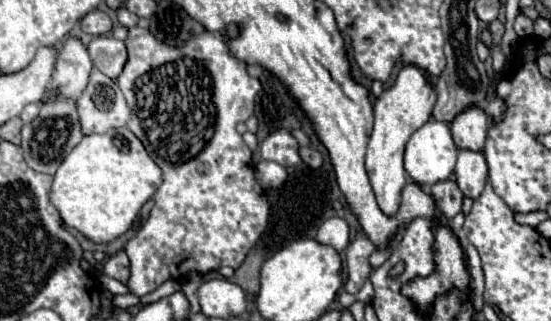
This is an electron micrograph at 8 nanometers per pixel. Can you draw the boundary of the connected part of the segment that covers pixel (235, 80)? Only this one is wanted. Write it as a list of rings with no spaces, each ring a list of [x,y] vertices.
[[[229,24],[225,34],[205,30],[201,34],[193,34],[181,46],[169,46],[139,26],[129,28],[125,38],[129,58],[117,78],[117,86],[133,112],[127,128],[143,142],[153,162],[163,170],[163,184],[153,196],[155,206],[151,208],[149,220],[125,248],[131,260],[131,278],[127,288],[135,296],[151,294],[165,280],[179,282],[191,270],[207,274],[219,266],[239,268],[251,246],[267,228],[269,202],[255,180],[251,150],[235,130],[237,122],[247,120],[253,114],[255,96],[261,88],[259,80],[247,74],[247,64],[237,60],[227,48],[227,40],[237,36],[239,26]]]

